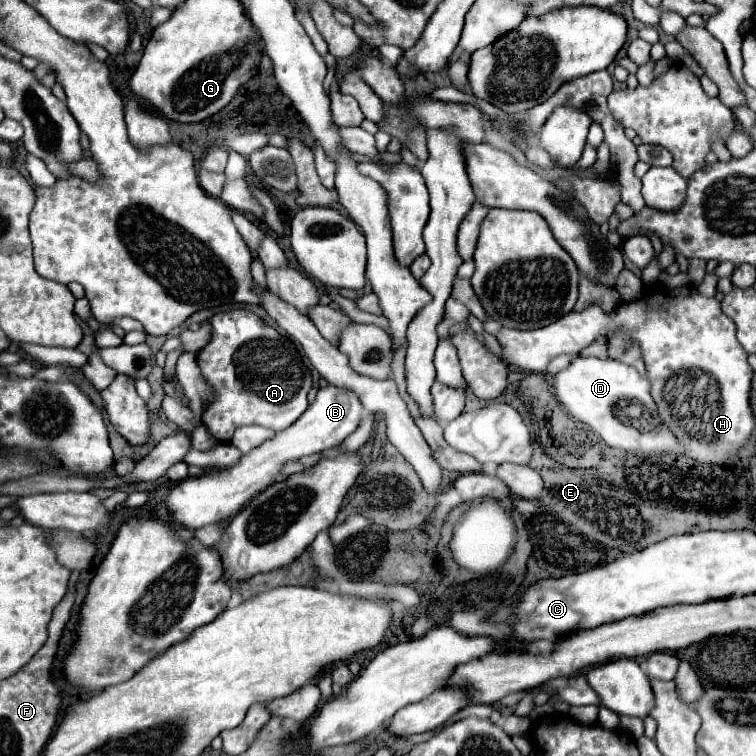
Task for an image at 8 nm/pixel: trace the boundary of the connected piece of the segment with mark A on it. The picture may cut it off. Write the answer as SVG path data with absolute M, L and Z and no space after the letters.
M244 308L220 312L210 324L214 328L212 340L196 358L204 380L212 388L212 398L202 414L208 432L220 442L230 442L234 430L244 424L278 432L296 422L308 408L306 394L312 388L312 374L292 340Z

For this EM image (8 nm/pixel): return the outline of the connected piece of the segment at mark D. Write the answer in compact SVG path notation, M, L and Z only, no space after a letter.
M576 356L572 360L572 364L558 372L554 376L554 390L556 390L556 398L560 400L560 404L580 422L584 422L590 430L594 430L598 436L602 436L602 440L612 446L612 448L620 448L632 454L644 452L644 454L674 454L674 456L684 456L680 442L676 440L676 436L672 436L672 432L668 432L668 428L664 428L664 422L660 420L658 412L656 412L656 402L652 400L650 394L650 380L640 376L632 366L620 364L616 360L600 360L600 358L582 358Z

